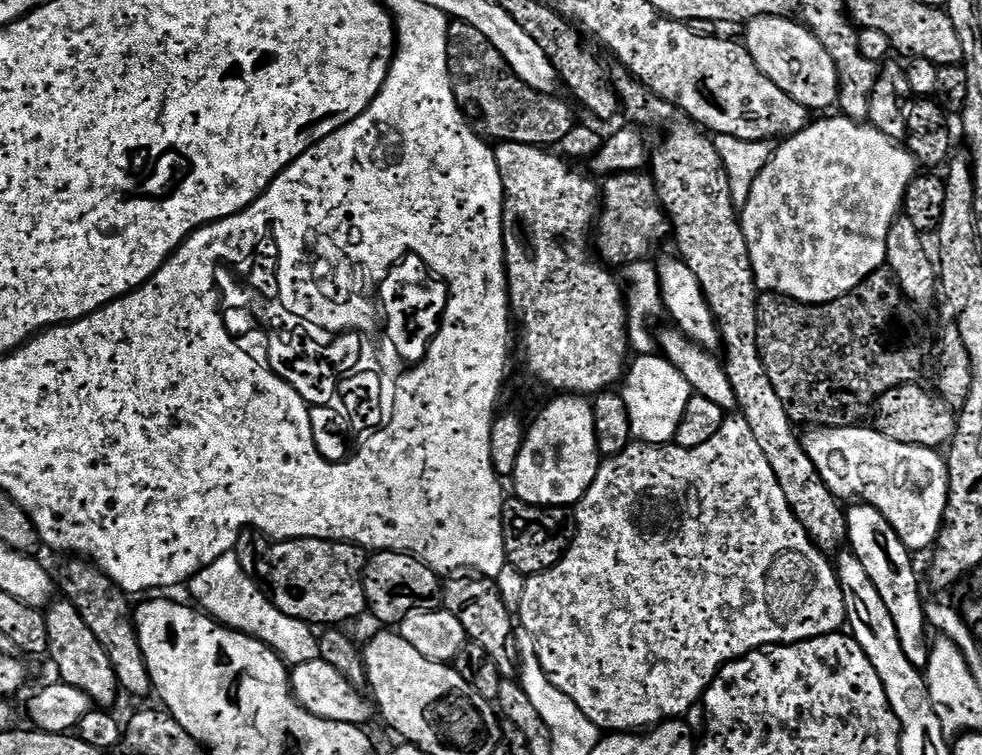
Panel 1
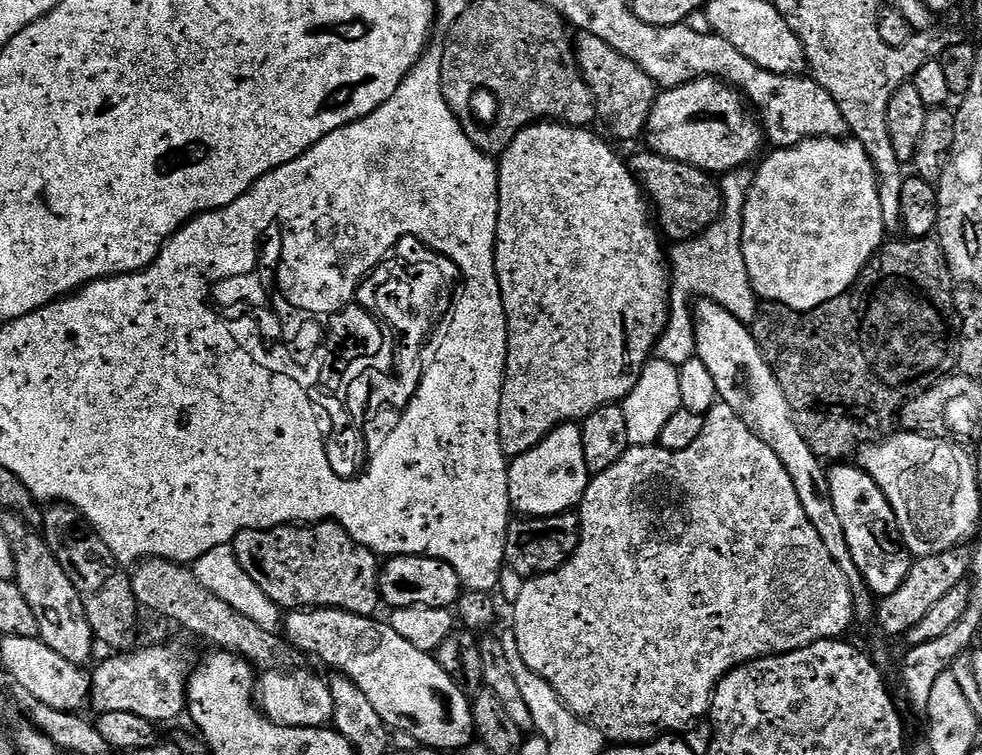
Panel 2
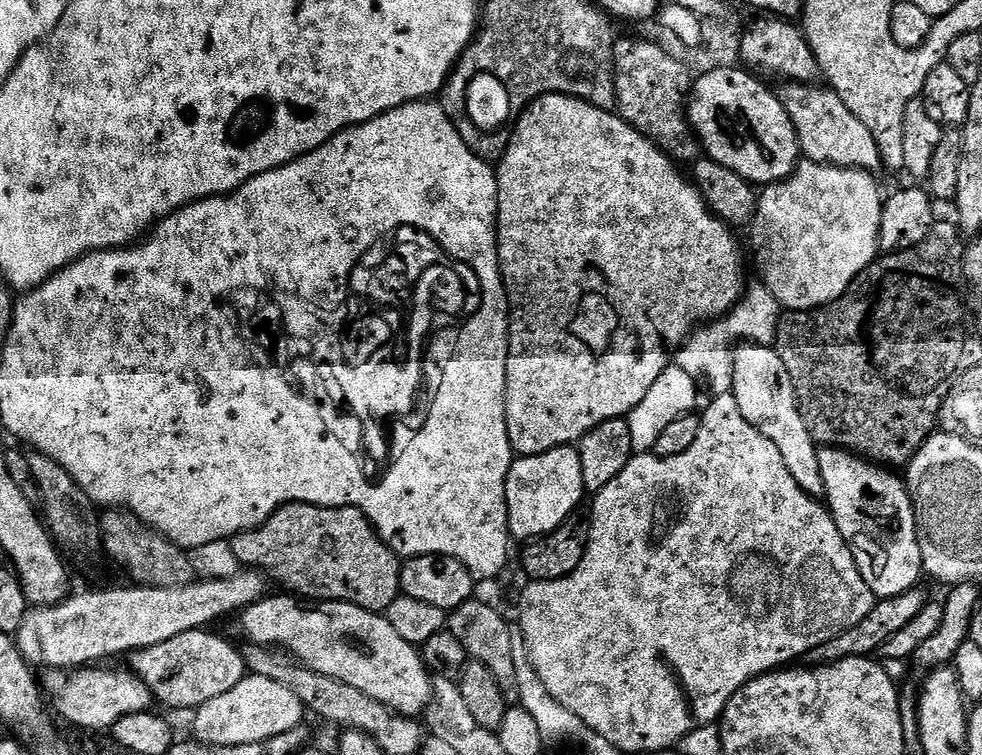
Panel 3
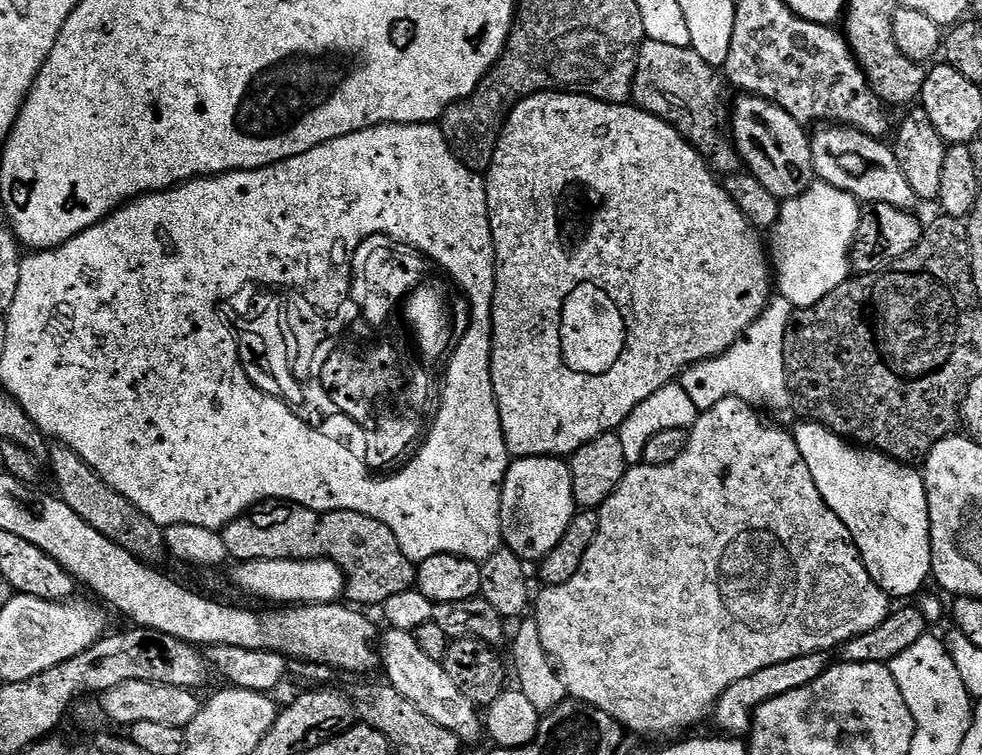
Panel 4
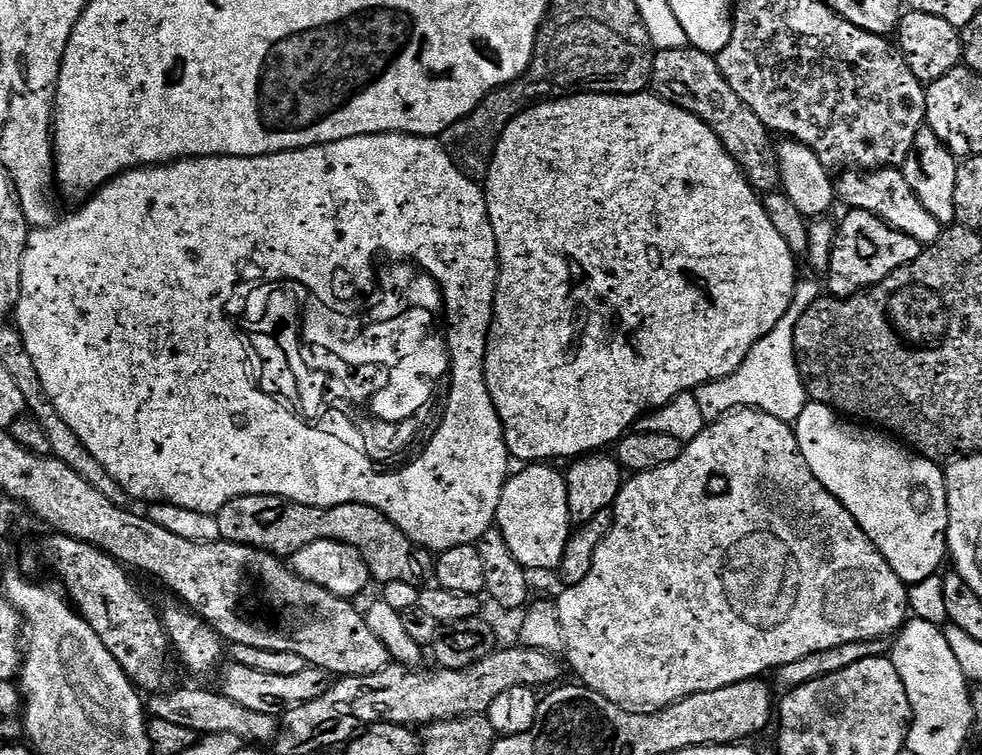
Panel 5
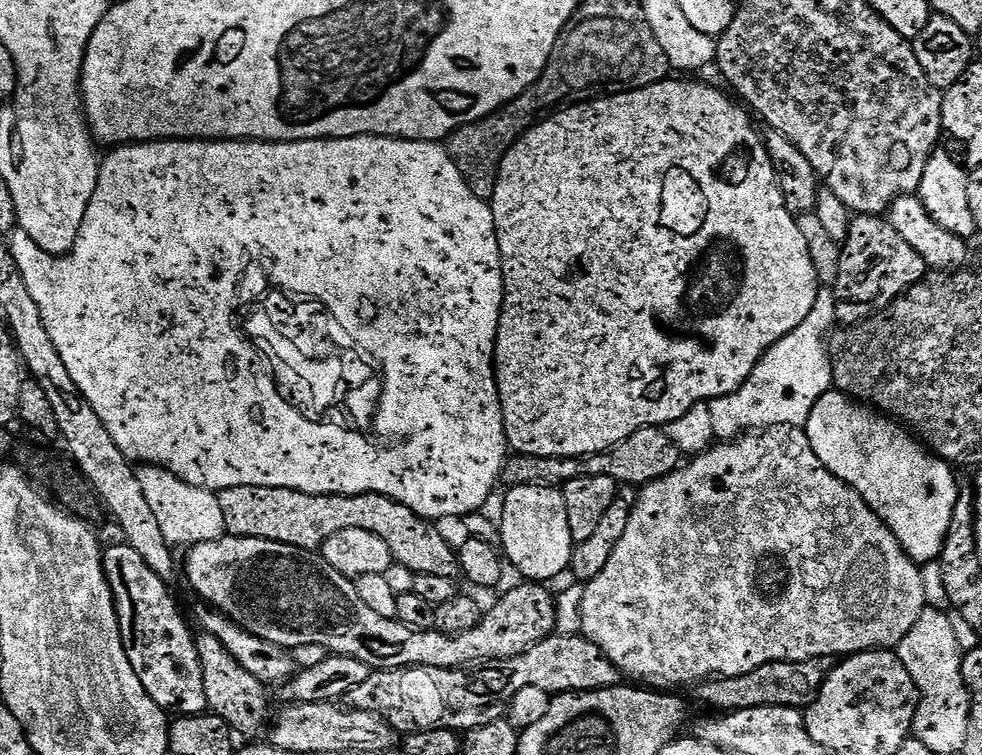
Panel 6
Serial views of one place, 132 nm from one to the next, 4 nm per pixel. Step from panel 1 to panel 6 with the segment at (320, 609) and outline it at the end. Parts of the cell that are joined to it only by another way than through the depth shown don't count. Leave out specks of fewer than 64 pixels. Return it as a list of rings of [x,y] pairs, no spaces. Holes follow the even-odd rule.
[[[238,486],[217,495],[220,521],[230,536],[266,538],[301,550],[318,550],[338,530],[361,528],[377,535],[389,547],[393,561],[413,574],[438,574],[453,578],[458,572],[458,556],[444,541],[439,527],[416,516],[409,508],[373,492],[353,496],[315,496],[285,488]]]

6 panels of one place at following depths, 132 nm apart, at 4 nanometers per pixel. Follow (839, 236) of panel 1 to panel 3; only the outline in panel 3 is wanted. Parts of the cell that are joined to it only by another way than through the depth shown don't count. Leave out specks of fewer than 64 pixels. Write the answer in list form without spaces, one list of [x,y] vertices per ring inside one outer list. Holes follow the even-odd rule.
[[[805,159],[797,164],[785,180],[779,180],[776,184],[767,185],[759,193],[756,202],[756,213],[752,215],[752,223],[747,229],[748,240],[752,243],[752,260],[756,263],[756,272],[760,275],[759,283],[768,288],[770,294],[774,294],[776,301],[785,309],[797,312],[806,312],[809,308],[818,308],[822,304],[834,302],[854,282],[859,272],[864,271],[873,260],[877,259],[880,247],[880,223],[882,222],[882,195],[876,185],[877,177],[873,173],[864,171],[863,168],[839,168],[833,164],[815,164],[813,160]]]

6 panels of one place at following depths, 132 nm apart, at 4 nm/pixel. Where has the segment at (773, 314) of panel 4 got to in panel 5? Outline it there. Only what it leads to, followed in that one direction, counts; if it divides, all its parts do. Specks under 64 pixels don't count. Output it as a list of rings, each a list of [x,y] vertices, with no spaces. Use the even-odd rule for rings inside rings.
[[[797,283],[796,293],[792,299],[790,310],[746,354],[742,366],[734,370],[721,380],[715,380],[709,384],[703,384],[697,388],[694,395],[698,402],[698,407],[702,409],[702,418],[705,422],[720,420],[730,412],[737,410],[755,410],[765,412],[779,420],[795,422],[798,414],[802,414],[805,404],[809,403],[808,391],[804,388],[804,379],[800,377],[800,372],[796,368],[796,343],[794,342],[794,330],[798,326],[798,318],[806,314],[806,310],[817,299],[818,291],[812,284]]]

